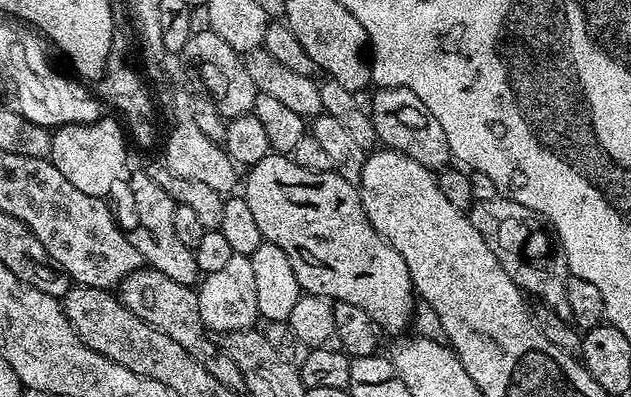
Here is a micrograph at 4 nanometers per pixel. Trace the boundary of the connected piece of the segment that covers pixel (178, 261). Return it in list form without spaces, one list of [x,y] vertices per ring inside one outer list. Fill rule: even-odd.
[[[141,170],[133,177],[130,175],[129,196],[133,199],[133,216],[137,219],[137,225],[134,226],[133,232],[128,233],[131,246],[139,250],[142,261],[148,267],[159,270],[159,274],[167,274],[167,278],[173,279],[174,282],[183,282],[190,286],[196,285],[199,280],[197,263],[193,249],[183,246],[183,241],[175,235],[175,204],[155,182],[151,182],[148,171]]]

